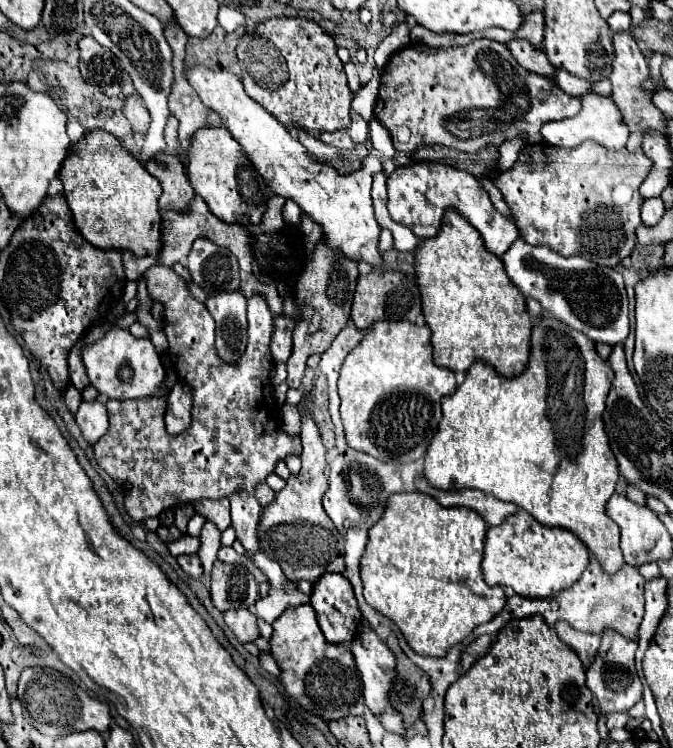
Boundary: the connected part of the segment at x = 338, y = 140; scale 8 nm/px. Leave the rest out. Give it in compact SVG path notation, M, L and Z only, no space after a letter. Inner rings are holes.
M335 131L335 133L321 133L319 137L323 143L327 145L335 145L339 149L351 149L353 147L353 141L349 139L347 131Z

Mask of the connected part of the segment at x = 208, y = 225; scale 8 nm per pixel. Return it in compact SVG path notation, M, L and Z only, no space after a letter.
M195 195L191 201L191 209L187 209L187 213L175 213L175 211L161 211L163 217L163 253L159 255L159 263L165 267L171 267L179 261L185 261L187 253L191 251L191 245L197 237L207 237L211 241L215 241L221 247L227 247L231 253L235 253L235 257L239 259L241 269L251 269L251 261L253 261L253 249L249 247L249 231L241 225L227 225L223 221L219 221L209 207L205 205L205 201Z

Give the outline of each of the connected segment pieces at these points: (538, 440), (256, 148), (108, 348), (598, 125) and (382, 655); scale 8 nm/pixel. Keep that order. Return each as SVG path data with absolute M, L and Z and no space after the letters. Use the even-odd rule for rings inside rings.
M549 313L543 319L533 319L531 359L519 377L501 379L489 365L475 363L467 371L463 385L453 395L443 397L443 419L427 449L423 477L441 491L479 489L491 493L525 509L547 527L571 531L595 555L601 569L607 575L615 575L623 567L623 555L619 549L619 527L605 515L605 503L615 493L619 471L601 421L611 379L613 371L595 353L591 339L567 325L563 327Z
M193 67L187 71L187 81L197 91L203 105L219 113L225 127L231 131L231 135L235 135L235 141L239 141L269 189L283 199L295 201L305 215L321 225L323 241L327 241L329 249L341 251L343 257L357 263L365 261L371 267L383 265L383 257L377 249L381 227L373 217L371 201L371 177L377 171L383 171L379 157L369 155L363 160L365 163L359 171L341 176L331 165L311 159L299 139L287 133L287 129L269 111L253 101L245 93L241 79L233 73L225 69L213 71L207 67Z
M111 327L103 339L85 347L81 357L91 385L107 399L127 401L153 397L165 379L165 369L153 343L149 339L135 339L127 329Z
M587 93L583 97L583 109L581 113L577 113L571 119L561 119L561 121L549 121L543 125L541 129L543 139L549 145L555 147L565 147L565 149L573 149L577 145L581 145L583 141L595 141L599 145L603 145L607 151L621 151L629 139L629 129L619 113L619 109L615 107L615 103L611 101L611 97L601 97L595 93Z
M359 625L351 641L351 653L363 677L367 707L379 715L387 707L387 695L395 677L395 655L369 625Z

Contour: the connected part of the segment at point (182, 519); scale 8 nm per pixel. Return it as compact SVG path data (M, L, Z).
M179 505L179 507L175 507L175 509L173 509L173 513L175 513L175 525L185 533L187 521L189 521L189 517L195 513L193 505Z

